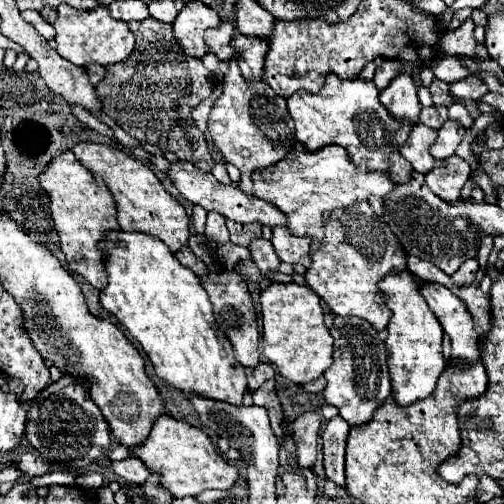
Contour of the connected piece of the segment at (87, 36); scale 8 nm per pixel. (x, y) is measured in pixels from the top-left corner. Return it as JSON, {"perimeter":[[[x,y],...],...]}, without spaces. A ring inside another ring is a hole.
{"perimeter":[[[68,4],[58,6],[58,20],[54,22],[56,30],[56,52],[76,66],[86,66],[96,62],[100,66],[110,66],[126,60],[134,50],[134,34],[128,24],[112,18],[108,6],[98,6],[94,10],[76,10]]]}

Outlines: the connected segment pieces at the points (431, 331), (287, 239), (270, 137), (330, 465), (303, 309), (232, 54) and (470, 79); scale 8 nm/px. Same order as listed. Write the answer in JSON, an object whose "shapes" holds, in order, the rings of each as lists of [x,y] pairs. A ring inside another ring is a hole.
{"shapes":[[[[392,272],[378,286],[388,296],[386,304],[392,310],[392,318],[388,324],[386,352],[388,352],[388,372],[392,382],[392,396],[398,406],[406,408],[422,398],[428,398],[436,386],[438,376],[446,368],[446,360],[442,356],[442,326],[432,316],[430,308],[422,300],[418,292],[418,284],[422,280],[412,272]]],[[[276,226],[272,232],[274,232],[274,236],[272,236],[274,250],[282,262],[302,264],[304,268],[308,268],[312,264],[310,236],[296,236],[284,226]]],[[[230,62],[230,70],[224,76],[224,92],[212,108],[208,132],[216,148],[226,156],[226,162],[240,170],[238,188],[252,196],[252,174],[278,164],[294,144],[294,120],[286,112],[286,100],[278,96],[264,80],[246,82],[240,74],[238,62]]],[[[340,416],[330,418],[322,432],[326,478],[330,478],[336,484],[344,480],[344,452],[346,452],[348,432],[350,432],[350,426]]],[[[272,282],[262,294],[262,354],[294,384],[316,380],[332,364],[332,336],[324,326],[324,310],[318,294],[296,282]]],[[[222,22],[218,28],[212,28],[206,32],[206,44],[210,44],[210,50],[218,58],[238,58],[240,54],[232,46],[236,26],[232,22]]],[[[470,74],[470,76],[466,76],[466,78],[452,84],[452,96],[462,98],[462,100],[466,100],[466,98],[480,100],[486,92],[488,92],[488,88],[486,88],[484,80],[480,80],[474,74]]]]}

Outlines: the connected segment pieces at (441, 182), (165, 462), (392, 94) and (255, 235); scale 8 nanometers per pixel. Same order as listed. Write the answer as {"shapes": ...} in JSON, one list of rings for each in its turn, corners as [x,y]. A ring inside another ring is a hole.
{"shapes":[[[[450,156],[450,160],[436,160],[436,166],[426,174],[426,184],[448,204],[456,204],[460,200],[460,190],[466,184],[466,174],[470,174],[470,166],[458,158]]],[[[160,416],[146,442],[134,450],[130,450],[132,456],[140,458],[148,470],[162,474],[160,484],[172,492],[174,498],[184,498],[184,496],[198,496],[204,490],[228,490],[236,484],[240,476],[240,468],[234,464],[228,464],[218,452],[216,446],[212,444],[210,436],[204,434],[202,430],[188,426],[186,422],[174,420],[170,416]]],[[[400,72],[398,76],[394,76],[394,80],[388,84],[388,88],[380,92],[380,98],[382,98],[382,104],[386,104],[386,108],[390,108],[390,112],[418,122],[418,114],[420,114],[422,106],[416,96],[416,84],[414,84],[412,76],[408,76],[406,72]]],[[[227,219],[226,227],[230,233],[230,242],[240,246],[246,246],[246,244],[250,246],[254,240],[262,238],[262,225],[257,222],[241,224]]]]}

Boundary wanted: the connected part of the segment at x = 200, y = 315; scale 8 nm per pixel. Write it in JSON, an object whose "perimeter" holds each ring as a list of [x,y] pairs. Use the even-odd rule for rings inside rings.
{"perimeter":[[[112,230],[106,232],[98,248],[102,252],[102,266],[108,276],[108,284],[98,294],[100,304],[142,344],[150,362],[154,364],[156,374],[184,394],[200,394],[204,398],[222,400],[234,406],[242,404],[242,396],[246,392],[244,366],[234,360],[230,340],[226,340],[224,332],[214,324],[212,304],[198,276],[182,266],[162,240],[146,232]]]}

